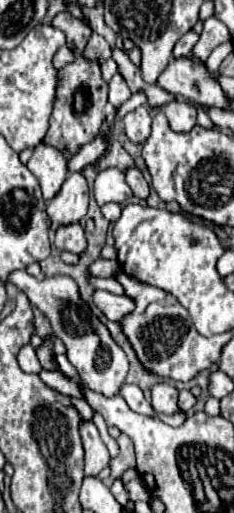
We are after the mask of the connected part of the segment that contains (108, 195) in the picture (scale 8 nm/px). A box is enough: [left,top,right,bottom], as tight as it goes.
[94,169,132,207]

